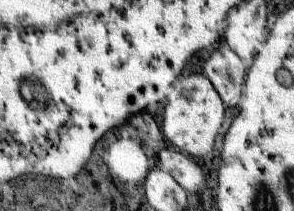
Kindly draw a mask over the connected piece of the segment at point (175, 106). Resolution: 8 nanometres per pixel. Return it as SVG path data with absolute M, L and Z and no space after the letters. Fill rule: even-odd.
M189 74L185 80L177 80L175 90L169 92L167 104L163 108L163 134L169 142L173 142L181 152L189 156L203 158L215 148L217 134L221 130L225 118L225 106L211 86L211 82L201 74Z

